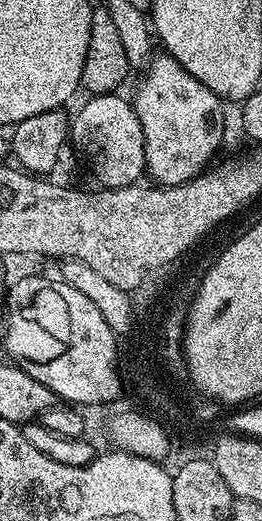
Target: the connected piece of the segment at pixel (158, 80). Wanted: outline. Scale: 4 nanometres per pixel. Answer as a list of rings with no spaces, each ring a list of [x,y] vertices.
[[[159,51],[148,60],[145,68],[142,70],[143,78],[139,81],[139,86],[135,89],[135,97],[133,96],[133,104],[135,114],[141,123],[141,131],[145,135],[145,163],[147,164],[145,173],[149,178],[152,177],[152,182],[158,183],[160,186],[166,187],[169,185],[184,185],[187,181],[192,181],[200,173],[208,168],[207,161],[214,162],[216,160],[215,152],[219,149],[219,144],[223,141],[223,105],[224,102],[214,93],[209,91],[209,87],[205,87],[205,83],[201,83],[197,79],[193,79],[193,75],[189,75],[189,71],[185,71],[181,67],[181,63],[177,63],[177,59],[173,59],[166,51]]]

